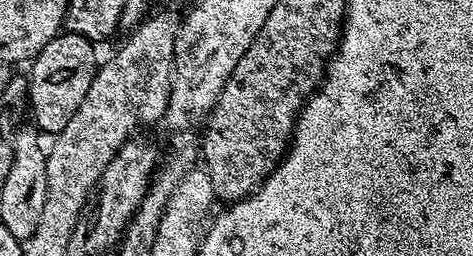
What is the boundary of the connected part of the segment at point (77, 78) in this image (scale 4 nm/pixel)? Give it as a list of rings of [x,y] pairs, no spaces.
[[[66,30],[52,38],[52,42],[48,42],[48,46],[44,46],[44,50],[40,50],[40,54],[34,57],[29,65],[30,72],[28,71],[28,104],[32,109],[32,116],[34,112],[33,123],[39,133],[57,134],[64,130],[64,126],[76,114],[100,64],[99,58],[94,57],[94,48],[95,45],[88,38]]]

